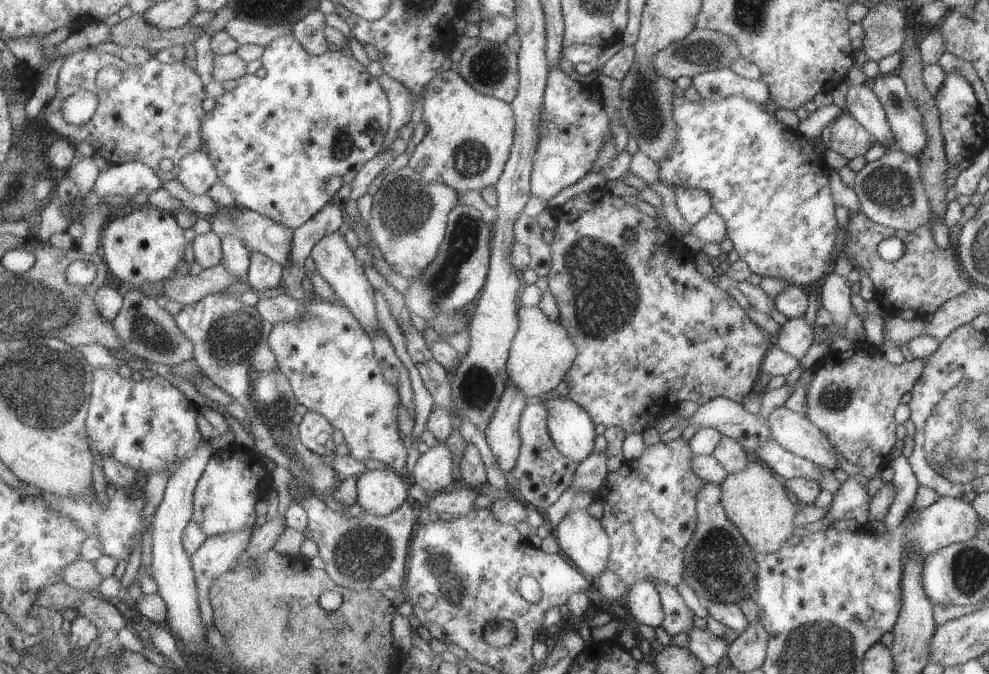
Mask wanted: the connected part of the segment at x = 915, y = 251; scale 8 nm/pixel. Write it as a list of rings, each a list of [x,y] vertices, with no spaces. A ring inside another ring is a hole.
[[[850,212],[848,220],[848,244],[844,254],[852,268],[862,268],[875,285],[875,299],[886,314],[897,317],[900,310],[913,310],[916,317],[930,317],[951,298],[960,296],[972,285],[963,269],[962,262],[956,258],[952,247],[942,249],[934,241],[929,222],[912,232],[899,231],[872,222],[863,212]],[[898,237],[904,242],[904,256],[894,262],[886,262],[878,254],[878,244],[886,238]]]

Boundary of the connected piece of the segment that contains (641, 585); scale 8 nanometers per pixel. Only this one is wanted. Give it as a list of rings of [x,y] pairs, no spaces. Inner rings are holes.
[[[642,580],[629,587],[625,608],[637,624],[658,628],[664,622],[661,598],[652,581]]]

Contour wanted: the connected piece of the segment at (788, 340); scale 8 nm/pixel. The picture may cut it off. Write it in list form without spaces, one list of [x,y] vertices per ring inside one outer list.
[[[804,316],[788,319],[781,326],[777,337],[773,338],[773,346],[778,346],[784,352],[801,359],[815,341],[815,327],[809,325]]]

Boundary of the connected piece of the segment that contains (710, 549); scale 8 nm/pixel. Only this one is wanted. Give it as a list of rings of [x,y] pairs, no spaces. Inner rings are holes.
[[[704,484],[696,498],[698,524],[690,544],[684,548],[684,583],[703,602],[738,603],[743,598],[756,600],[756,554],[726,516],[721,484]]]

